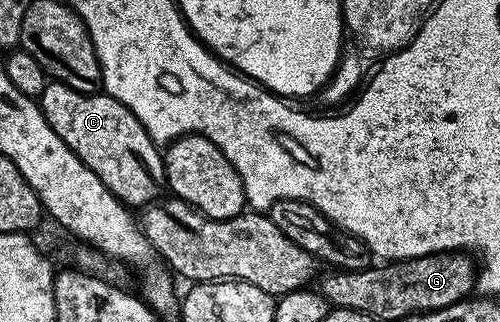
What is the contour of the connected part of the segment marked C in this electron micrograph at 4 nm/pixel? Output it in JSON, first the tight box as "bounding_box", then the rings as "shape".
{"bounding_box":[38,81,165,209],"shape":[[[55,81],[45,82],[38,102],[46,121],[50,121],[50,129],[66,141],[66,145],[89,169],[98,173],[98,181],[102,181],[102,185],[106,185],[106,189],[110,189],[121,203],[132,209],[143,209],[165,194],[161,148],[152,140],[150,133],[146,133],[142,121],[126,109],[126,105],[103,93],[83,95],[70,89],[70,85]]]}

